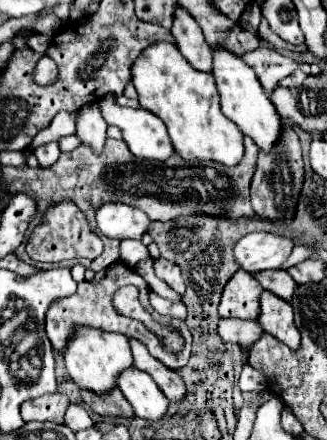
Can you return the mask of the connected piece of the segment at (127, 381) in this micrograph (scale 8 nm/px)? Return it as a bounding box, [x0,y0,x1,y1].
[117,367,169,421]

